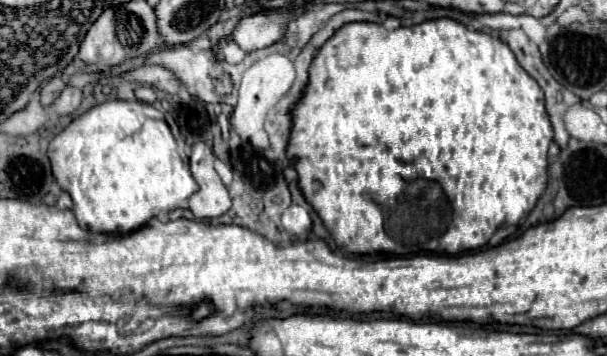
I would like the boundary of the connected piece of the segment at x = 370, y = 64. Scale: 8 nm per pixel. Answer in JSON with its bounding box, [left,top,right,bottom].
[287,19,553,255]

